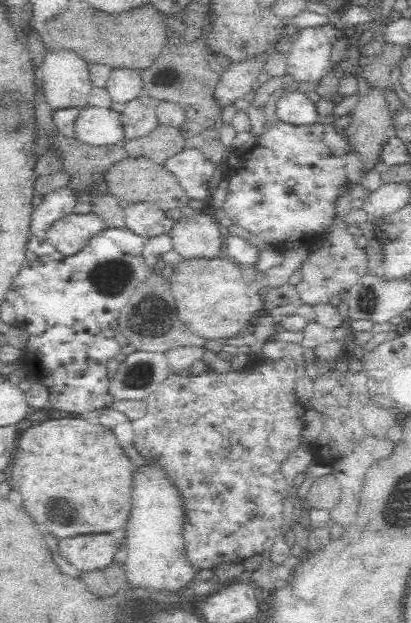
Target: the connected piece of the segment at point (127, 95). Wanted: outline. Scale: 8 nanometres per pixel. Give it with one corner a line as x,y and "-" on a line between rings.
112,68
113,73
105,85
105,90
115,103
124,103
141,95
142,79
139,71
127,68

